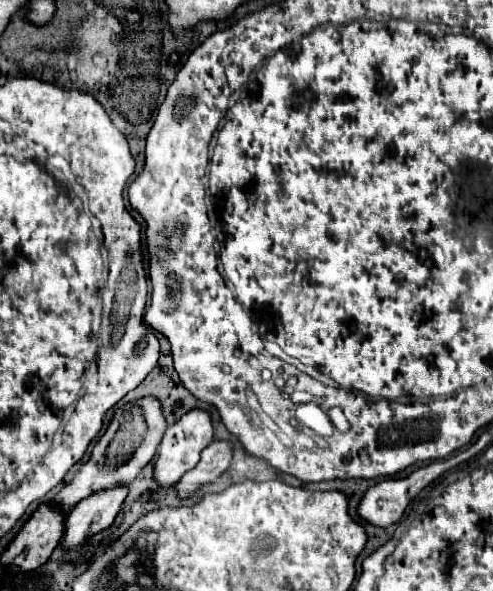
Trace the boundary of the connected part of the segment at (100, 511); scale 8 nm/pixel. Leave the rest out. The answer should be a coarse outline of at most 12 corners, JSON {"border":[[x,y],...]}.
{"border":[[129,486],[83,498],[67,516],[63,542],[79,546],[113,524]]}

